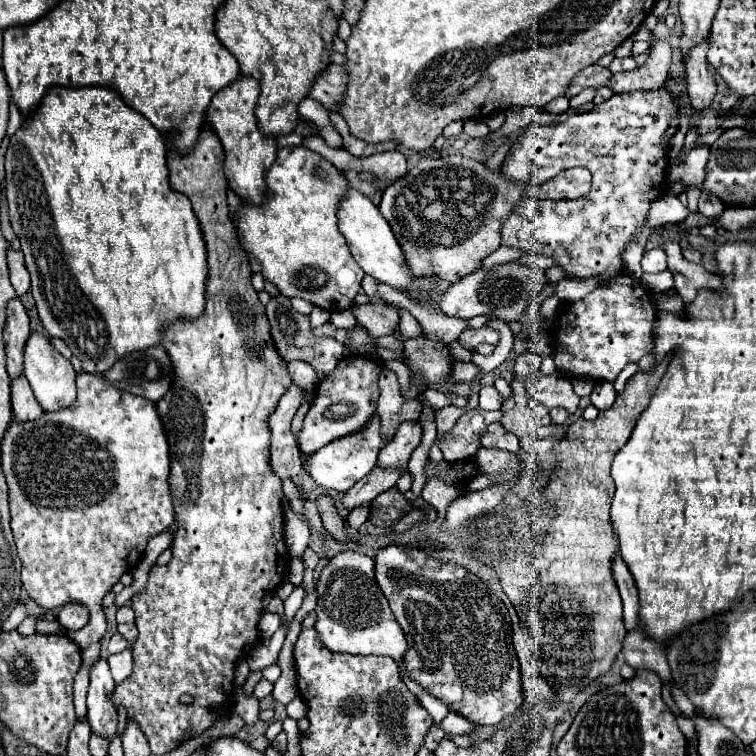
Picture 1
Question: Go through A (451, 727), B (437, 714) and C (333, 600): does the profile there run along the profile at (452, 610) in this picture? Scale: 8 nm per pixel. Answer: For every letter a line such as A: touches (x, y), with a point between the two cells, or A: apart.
A: touches (463, 717)
B: touches (425, 690)
C: touches (391, 610)

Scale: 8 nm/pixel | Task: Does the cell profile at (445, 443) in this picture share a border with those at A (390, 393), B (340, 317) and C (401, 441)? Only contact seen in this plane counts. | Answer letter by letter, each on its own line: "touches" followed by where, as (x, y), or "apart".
A: apart
B: apart
C: apart

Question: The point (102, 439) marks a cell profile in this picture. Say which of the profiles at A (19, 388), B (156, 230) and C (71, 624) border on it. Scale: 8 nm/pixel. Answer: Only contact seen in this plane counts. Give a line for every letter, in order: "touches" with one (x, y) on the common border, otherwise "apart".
A: touches (28, 420)
B: touches (92, 373)
C: touches (82, 605)

